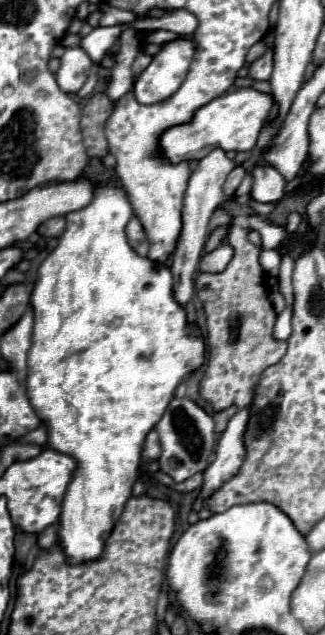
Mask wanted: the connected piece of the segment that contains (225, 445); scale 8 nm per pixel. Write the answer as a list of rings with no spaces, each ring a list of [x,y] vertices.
[[[244,407],[242,411],[238,411],[226,431],[222,433],[218,447],[216,447],[216,459],[214,463],[204,471],[204,487],[202,487],[202,501],[206,497],[210,497],[210,493],[214,493],[216,489],[220,489],[228,479],[232,479],[242,461],[244,461],[244,445],[242,445],[242,433],[246,429],[246,421],[248,421],[248,407]]]

